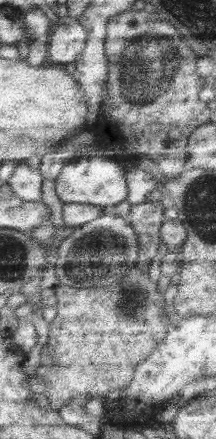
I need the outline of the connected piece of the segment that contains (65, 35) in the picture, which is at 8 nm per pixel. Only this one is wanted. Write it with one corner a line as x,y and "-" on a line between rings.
74,17
62,19
54,29
52,39
48,41
50,45
48,63
60,67
64,67
66,63
76,63
82,57
82,51
86,49
86,41
88,41
86,27
78,19

